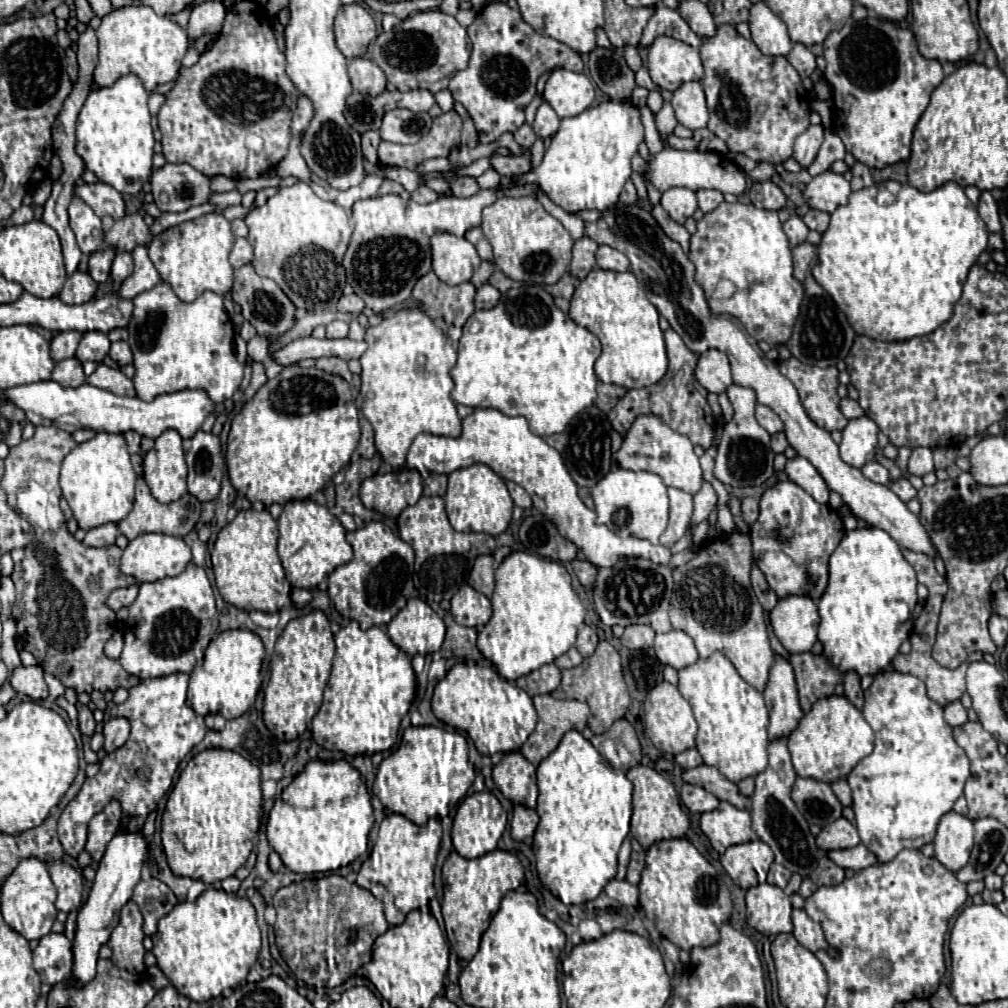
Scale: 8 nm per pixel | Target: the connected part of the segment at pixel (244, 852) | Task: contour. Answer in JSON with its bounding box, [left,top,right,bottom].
[161,748,263,884]

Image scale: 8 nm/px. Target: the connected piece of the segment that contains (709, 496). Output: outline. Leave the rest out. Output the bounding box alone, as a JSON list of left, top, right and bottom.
[693,482,717,526]

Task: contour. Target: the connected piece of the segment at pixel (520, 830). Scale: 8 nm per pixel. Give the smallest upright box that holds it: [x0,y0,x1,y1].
[511,804,539,840]

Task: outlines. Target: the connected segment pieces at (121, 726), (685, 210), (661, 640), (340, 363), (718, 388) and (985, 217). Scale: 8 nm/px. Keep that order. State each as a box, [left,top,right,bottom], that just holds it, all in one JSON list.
[[103,718,129,754],[661,188,697,224],[655,630,697,670],[317,358,351,382],[695,350,733,394],[977,192,1001,232]]

